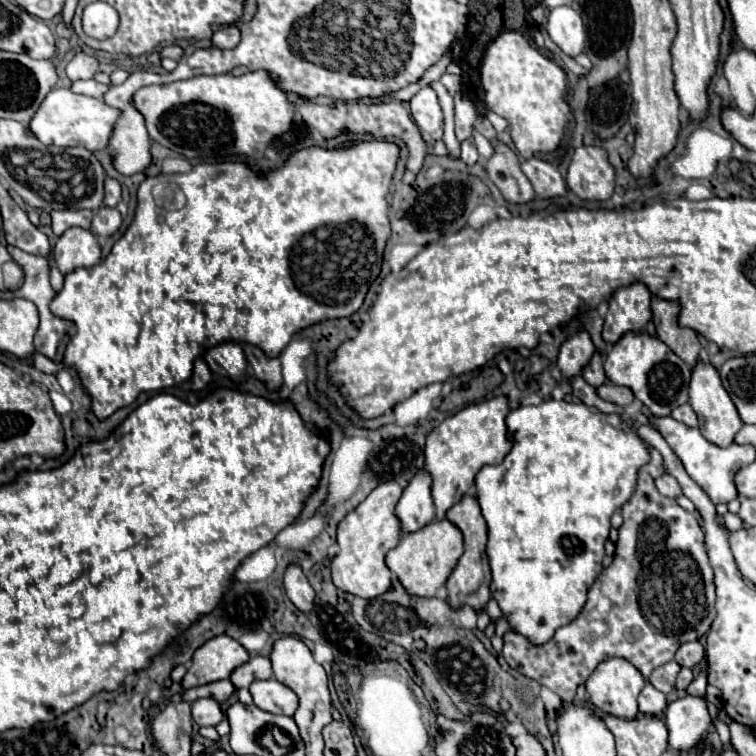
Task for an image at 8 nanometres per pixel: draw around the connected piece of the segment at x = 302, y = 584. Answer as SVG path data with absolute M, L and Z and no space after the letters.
M290 564L286 568L284 574L284 588L288 598L294 602L296 608L300 608L302 612L310 612L312 604L314 604L314 590L306 580L306 574L302 572L300 564Z

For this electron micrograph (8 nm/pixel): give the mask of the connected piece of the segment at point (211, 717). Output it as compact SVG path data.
M200 698L192 706L192 718L198 726L218 726L224 718L224 712L216 700Z

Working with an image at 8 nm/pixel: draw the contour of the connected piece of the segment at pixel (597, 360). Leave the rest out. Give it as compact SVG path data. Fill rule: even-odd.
M596 350L594 356L590 358L590 362L582 368L582 378L584 378L590 386L594 386L594 388L606 382L606 374L604 374L604 368L602 368L600 350Z

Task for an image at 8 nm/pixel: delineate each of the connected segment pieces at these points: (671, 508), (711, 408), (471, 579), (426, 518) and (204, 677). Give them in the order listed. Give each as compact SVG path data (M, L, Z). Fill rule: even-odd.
M650 448L650 462L644 464L638 472L638 484L634 496L624 504L622 516L624 524L620 526L620 534L616 540L616 552L614 562L600 572L596 582L592 584L588 592L586 606L582 612L572 620L570 624L556 630L552 640L546 644L534 646L526 636L508 630L502 640L502 656L510 664L510 668L518 670L520 674L536 680L538 684L550 688L556 692L564 704L570 704L576 698L578 686L586 684L588 676L596 670L598 664L610 658L624 658L632 662L640 674L648 680L654 668L670 662L676 654L676 650L690 640L700 640L712 626L712 620L716 618L714 608L714 572L708 564L708 554L704 546L704 532L696 520L694 514L686 512L676 504L676 500L660 496L660 492L654 486L654 480L666 472L664 460L660 452ZM638 534L652 534L652 554L646 554L638 558Z
M702 360L696 362L692 368L692 378L690 378L690 390L688 390L688 404L694 408L700 420L700 430L702 436L718 446L728 446L734 442L736 432L742 428L742 420L736 412L736 406L732 404L732 398L728 396L726 388L720 384L720 374L712 364L704 364Z
M464 494L460 502L456 502L450 510L448 510L448 520L454 522L462 534L464 534L464 554L458 560L458 566L454 568L454 572L450 574L446 586L448 586L448 604L456 606L456 604L468 604L474 610L482 610L486 606L486 602L490 600L490 582L492 582L492 572L488 566L488 556L486 556L486 522L482 518L480 512L480 504L478 498L474 494Z
M422 468L404 488L404 494L396 506L396 516L402 522L402 532L414 532L434 520L436 508L432 500L432 478Z
M216 636L194 652L192 666L182 678L182 690L230 678L248 660L248 652L230 636Z

